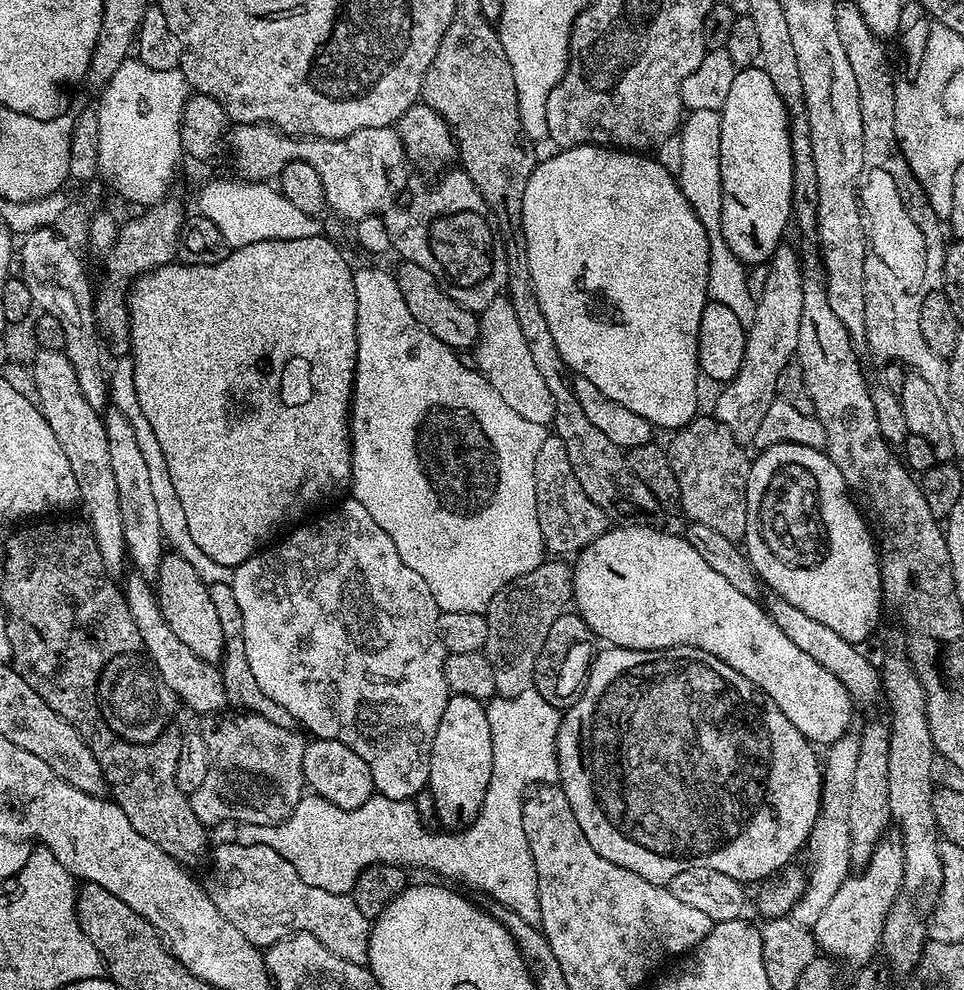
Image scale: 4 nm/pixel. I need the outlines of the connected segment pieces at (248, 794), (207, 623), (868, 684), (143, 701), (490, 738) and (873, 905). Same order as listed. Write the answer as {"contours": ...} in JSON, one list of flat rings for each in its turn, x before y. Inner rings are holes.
{"contours":[[[208,714,198,725,202,742,210,750,210,770,198,790,190,793,194,814,206,826,236,820,237,825,280,824,298,806,306,785,302,758,306,736,300,730,274,726,261,716,251,714]],[[169,551,161,558,161,565,158,566,157,578,154,581,156,600,162,610,162,618,166,618,166,626,174,630,174,635,198,658,206,662,216,664,224,655,224,635,222,626,218,622,218,610,214,610,214,601,210,598,208,581,203,580,178,553]],[[779,598,773,599,773,601,772,605,767,605,768,615,778,626,778,630,782,630,782,634,786,634,786,638,790,638,790,642,794,642,794,646,798,646,798,650,802,650,802,654,810,654,810,658,814,658,814,662,818,662,818,666,826,666,826,670,830,670,830,674,834,674,834,678,838,678,838,682,842,682,842,686,846,686,850,698,857,705,872,704,875,702,876,696,878,700,882,692,879,667,875,663,872,665,860,653,861,649,857,645,834,634,834,630,822,626,822,622,814,622,814,618,810,618,803,610,798,610,798,606,790,606,790,602]],[[143,655,119,656,109,662,100,675,98,695,103,715,121,740,130,744,154,742,169,727,178,709,176,696]],[[455,694,449,695,438,734,430,754,430,774,427,791,432,792,439,827,444,830,463,830,478,818,490,786,494,755,494,724,481,701]],[[896,834,881,836,874,854,870,854,867,864,857,872,842,882,834,898,823,907,818,922,810,929,821,953,841,965,849,964,853,970,865,967,875,952,877,955,884,933,884,918,901,895,904,886,903,840]]]}

